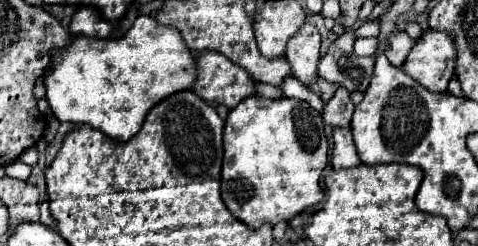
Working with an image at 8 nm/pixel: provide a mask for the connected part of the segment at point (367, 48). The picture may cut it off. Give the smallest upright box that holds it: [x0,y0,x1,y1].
[354,37,378,57]

